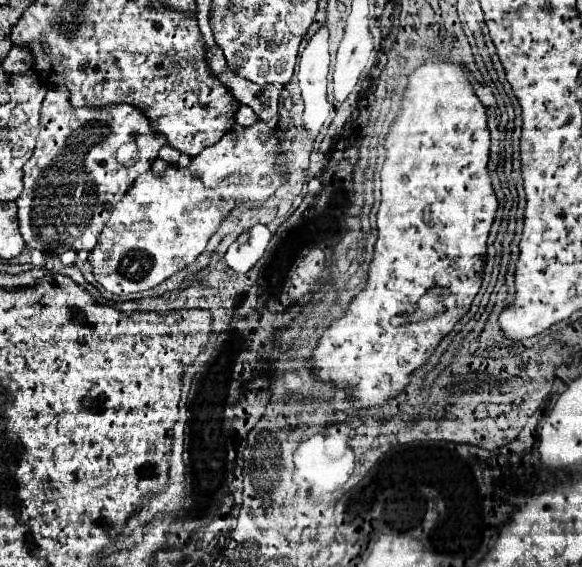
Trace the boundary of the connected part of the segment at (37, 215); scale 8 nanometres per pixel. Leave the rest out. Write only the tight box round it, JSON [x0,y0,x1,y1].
[16,87,166,255]

